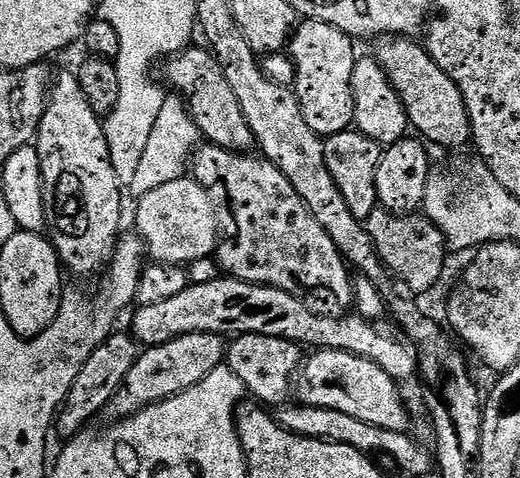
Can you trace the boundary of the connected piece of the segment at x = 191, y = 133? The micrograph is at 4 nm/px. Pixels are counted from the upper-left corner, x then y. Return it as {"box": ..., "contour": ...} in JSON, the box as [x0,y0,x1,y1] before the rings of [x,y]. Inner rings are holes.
{"box":[127,94,200,200],"contour":[[[177,94],[168,95],[163,108],[159,110],[154,131],[147,140],[146,151],[143,152],[142,161],[135,171],[134,179],[127,183],[128,191],[131,190],[134,199],[140,200],[147,192],[184,177],[200,140],[200,130],[193,122],[184,99]]]}

